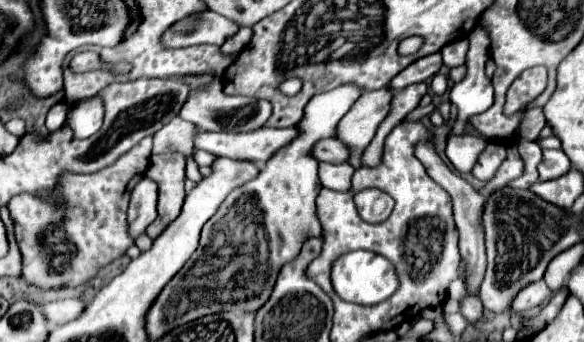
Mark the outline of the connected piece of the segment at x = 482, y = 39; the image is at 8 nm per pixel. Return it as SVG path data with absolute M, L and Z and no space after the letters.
M482 24L468 34L470 50L466 60L466 76L456 82L450 90L450 102L458 108L458 115L451 133L462 135L465 133L466 120L472 114L480 114L488 110L494 102L494 88L490 86L490 78L484 74L484 62L488 60L488 46L490 38Z

